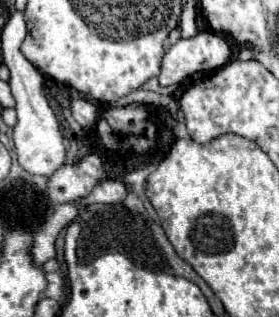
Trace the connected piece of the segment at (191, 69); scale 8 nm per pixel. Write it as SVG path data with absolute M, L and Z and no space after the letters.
M199 32L195 38L179 40L161 60L159 86L173 86L203 70L217 70L231 58L231 44L223 34Z

